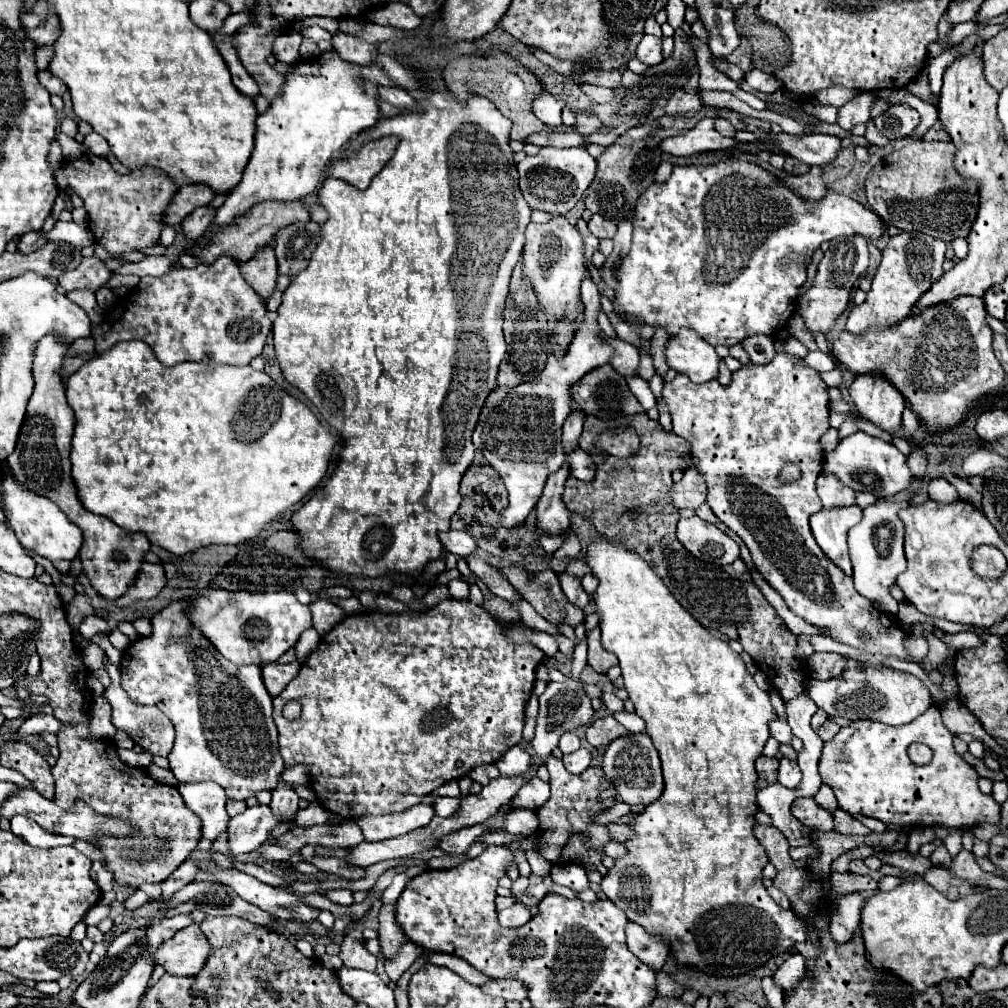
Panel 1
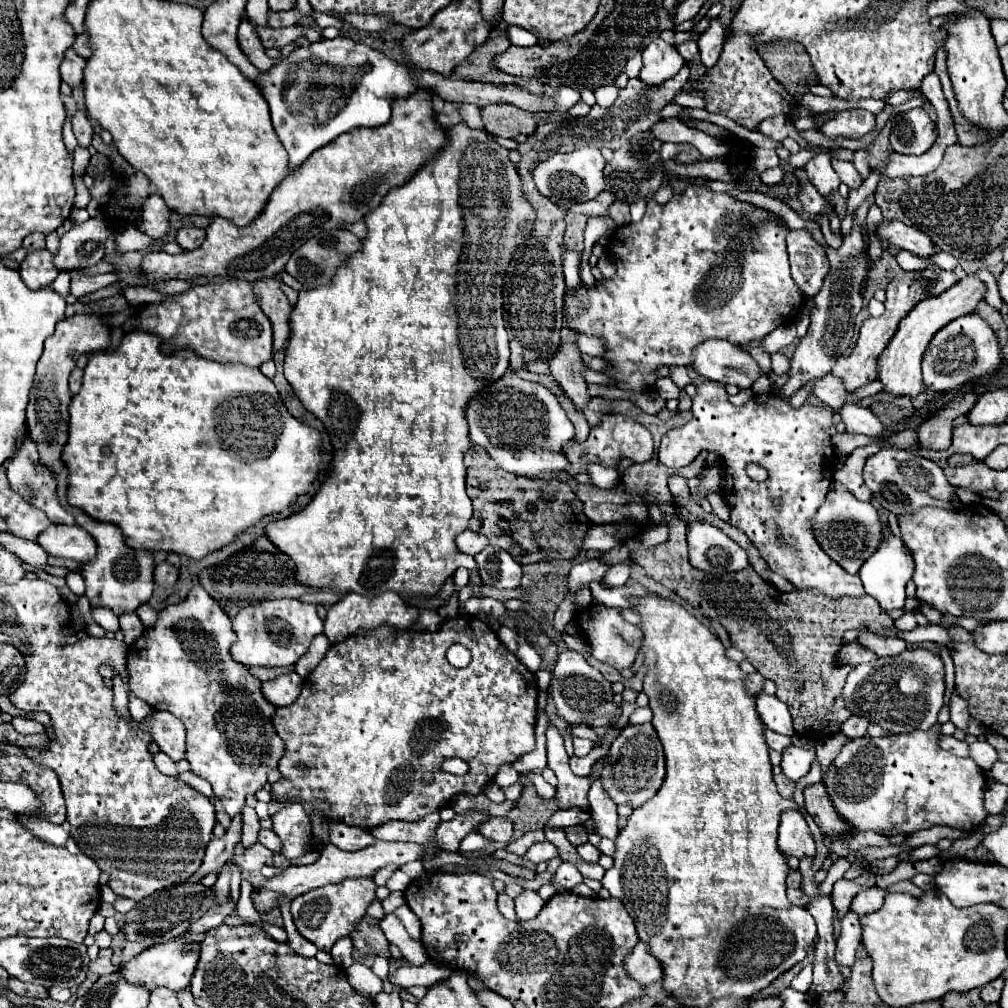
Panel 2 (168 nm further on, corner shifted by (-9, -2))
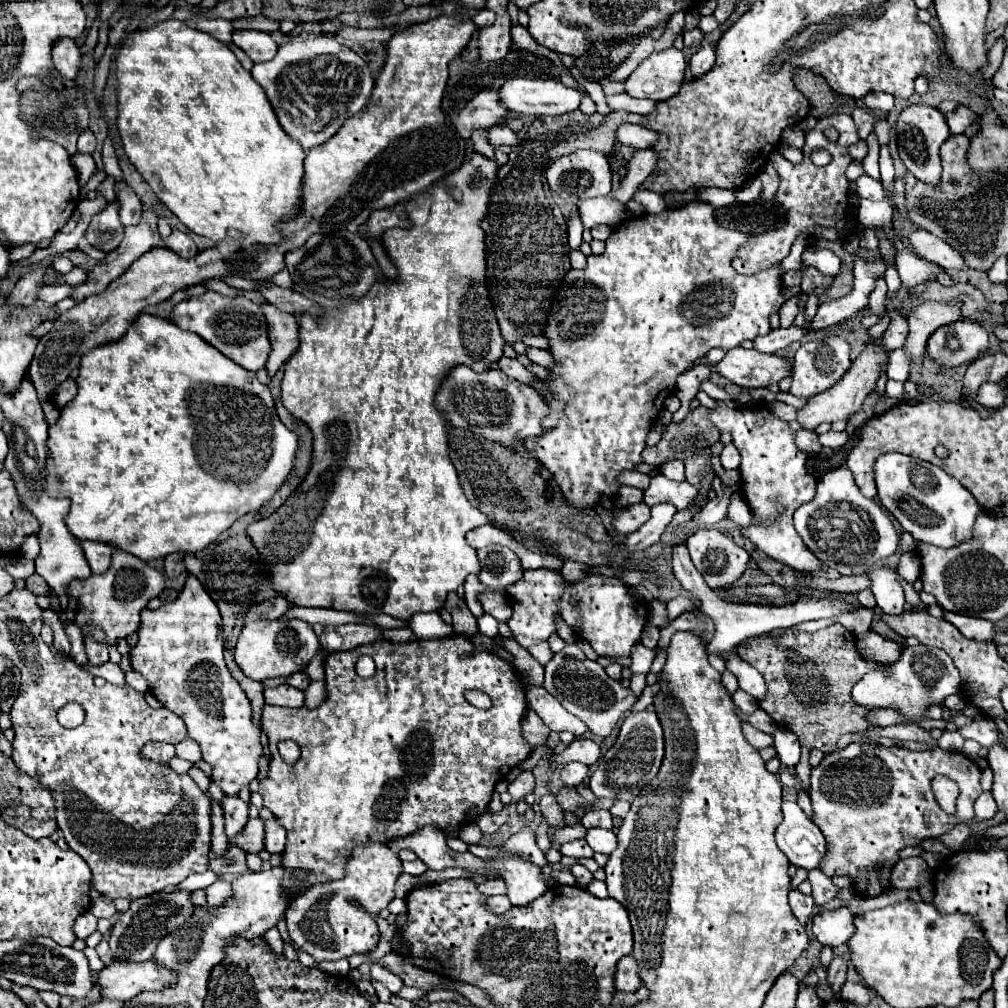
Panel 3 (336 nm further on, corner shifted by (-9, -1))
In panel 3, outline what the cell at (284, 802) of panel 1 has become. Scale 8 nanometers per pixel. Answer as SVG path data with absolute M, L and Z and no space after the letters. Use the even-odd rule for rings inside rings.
M277 819L265 821L265 849L269 853L283 853L285 849L285 827Z

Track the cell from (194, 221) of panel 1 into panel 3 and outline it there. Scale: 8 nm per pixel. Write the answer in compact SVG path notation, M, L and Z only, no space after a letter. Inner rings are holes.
M177 229L165 241L165 247L169 247L171 251L175 251L181 257L195 257L197 255L197 245L193 243L193 239L187 233L181 233Z

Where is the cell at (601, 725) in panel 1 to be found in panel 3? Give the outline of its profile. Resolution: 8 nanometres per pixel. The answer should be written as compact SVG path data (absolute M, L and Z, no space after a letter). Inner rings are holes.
M527 687L527 701L529 709L533 709L551 731L571 731L577 737L585 735L587 725L567 713L557 699L551 699L551 695L543 691L543 687Z

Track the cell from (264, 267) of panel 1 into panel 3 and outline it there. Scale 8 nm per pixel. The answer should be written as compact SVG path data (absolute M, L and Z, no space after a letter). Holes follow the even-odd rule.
M261 303L261 311L267 319L269 325L269 341L271 341L271 353L267 359L267 371L273 377L275 371L295 353L299 347L299 337L297 337L297 319L293 313L285 313L277 309L271 303Z

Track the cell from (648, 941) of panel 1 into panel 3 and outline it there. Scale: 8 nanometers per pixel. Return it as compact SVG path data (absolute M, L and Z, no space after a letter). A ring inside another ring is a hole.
M625 955L617 963L615 973L615 987L617 991L637 991L643 985L643 979L639 977L639 965L633 955Z

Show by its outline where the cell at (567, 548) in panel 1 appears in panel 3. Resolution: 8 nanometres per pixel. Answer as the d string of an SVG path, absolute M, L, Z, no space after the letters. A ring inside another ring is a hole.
M635 503L613 513L613 531L617 535L629 535L637 531L651 517L651 509L645 503Z

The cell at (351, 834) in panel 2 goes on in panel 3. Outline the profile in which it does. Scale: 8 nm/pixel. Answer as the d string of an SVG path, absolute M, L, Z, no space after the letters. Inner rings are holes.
M359 843L347 859L343 879L313 885L291 901L285 919L293 943L327 961L373 951L379 941L375 917L395 897L393 889L401 873L399 857L385 843Z

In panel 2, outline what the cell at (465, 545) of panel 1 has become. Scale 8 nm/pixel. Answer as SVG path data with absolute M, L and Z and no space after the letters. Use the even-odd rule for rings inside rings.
M465 530L457 536L457 548L465 554L471 554L475 556L477 552L481 552L483 548L487 546L487 538L479 532L471 532L471 530Z

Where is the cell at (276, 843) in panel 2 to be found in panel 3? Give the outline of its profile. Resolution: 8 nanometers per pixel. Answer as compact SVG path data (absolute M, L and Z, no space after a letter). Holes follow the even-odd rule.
M249 819L247 827L235 837L237 847L245 849L247 853L261 853L265 849L265 825L261 819Z

